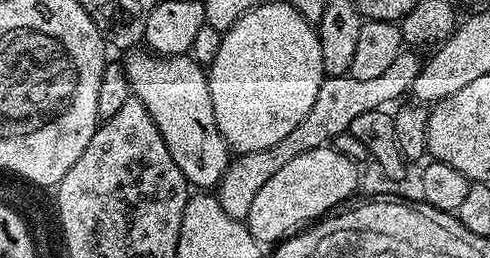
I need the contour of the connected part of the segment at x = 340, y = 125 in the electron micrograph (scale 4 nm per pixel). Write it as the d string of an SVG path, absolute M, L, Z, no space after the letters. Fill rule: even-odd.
M412 48L401 50L400 55L394 59L394 64L377 76L375 80L359 82L354 77L343 78L325 77L324 83L318 88L318 96L314 96L314 105L310 112L302 116L298 128L294 128L287 136L282 136L278 144L270 144L270 148L258 148L258 152L246 152L236 154L226 168L226 172L220 178L220 182L214 187L214 193L218 204L222 204L222 212L231 218L247 219L250 212L250 204L254 204L254 196L258 196L259 190L266 185L266 180L279 172L285 164L290 164L294 156L302 156L302 152L310 152L319 146L327 146L335 143L339 134L347 134L352 121L362 112L370 112L381 108L391 107L391 102L399 103L403 94L407 95L412 89L414 80L418 80L418 72L422 65L417 51Z

